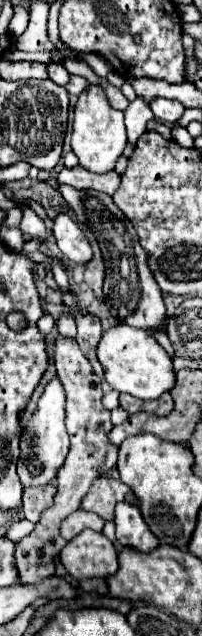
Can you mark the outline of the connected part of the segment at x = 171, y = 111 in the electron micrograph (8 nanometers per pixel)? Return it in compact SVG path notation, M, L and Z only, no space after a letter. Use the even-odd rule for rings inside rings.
M155 99L151 101L151 111L155 115L157 121L163 123L177 123L185 111L185 107L179 101L171 101L171 99Z

